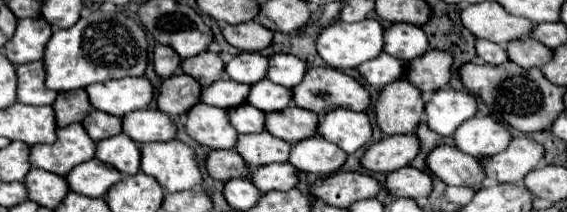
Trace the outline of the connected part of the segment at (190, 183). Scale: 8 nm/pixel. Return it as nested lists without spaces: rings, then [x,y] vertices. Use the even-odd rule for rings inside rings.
[[[178,139],[166,143],[144,143],[142,171],[156,177],[166,193],[194,189],[202,183],[196,151]]]

